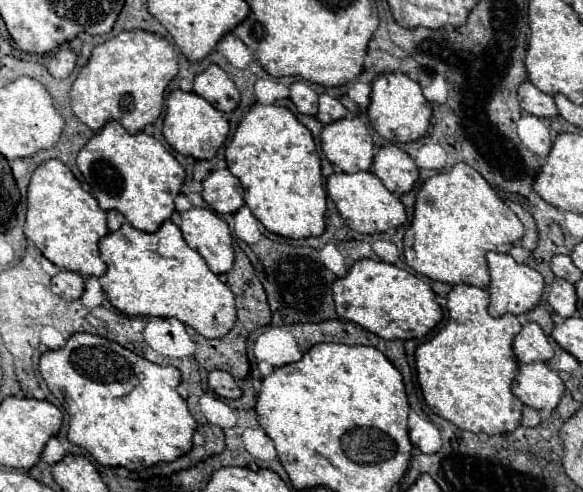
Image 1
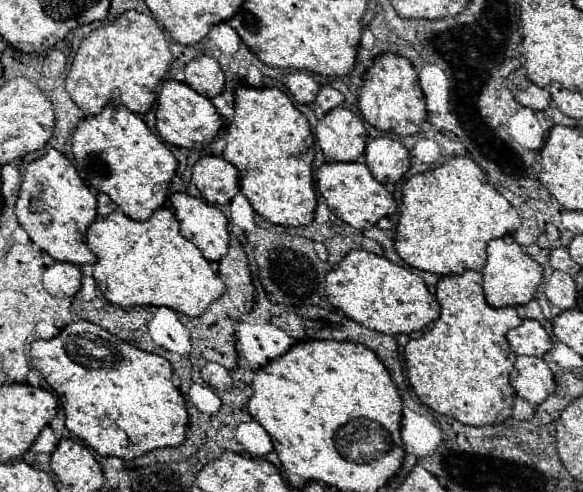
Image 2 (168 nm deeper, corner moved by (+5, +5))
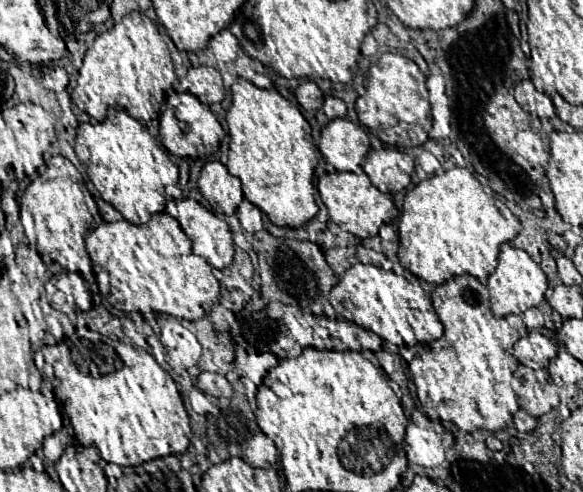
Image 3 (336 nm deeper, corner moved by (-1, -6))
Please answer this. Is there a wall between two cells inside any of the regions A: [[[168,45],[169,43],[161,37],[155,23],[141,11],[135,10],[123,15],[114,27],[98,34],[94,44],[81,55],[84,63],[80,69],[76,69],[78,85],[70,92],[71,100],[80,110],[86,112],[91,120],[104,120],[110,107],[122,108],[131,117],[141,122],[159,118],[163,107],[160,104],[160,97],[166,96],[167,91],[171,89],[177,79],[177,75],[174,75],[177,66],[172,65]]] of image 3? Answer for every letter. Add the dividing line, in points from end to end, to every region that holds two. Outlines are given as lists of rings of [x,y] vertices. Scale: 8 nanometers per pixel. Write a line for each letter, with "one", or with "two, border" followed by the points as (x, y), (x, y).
A: one

